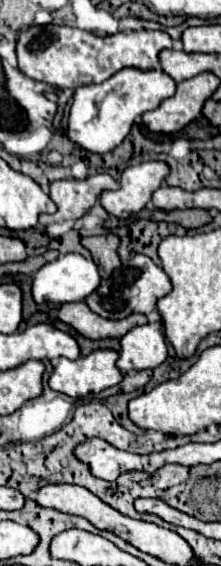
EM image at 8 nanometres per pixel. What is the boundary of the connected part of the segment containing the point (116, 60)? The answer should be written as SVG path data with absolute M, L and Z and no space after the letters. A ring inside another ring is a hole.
M31 26L17 38L19 70L59 90L75 90L87 84L101 84L121 68L159 70L159 52L171 48L171 36L161 30L133 30L113 36L93 36L71 26Z

